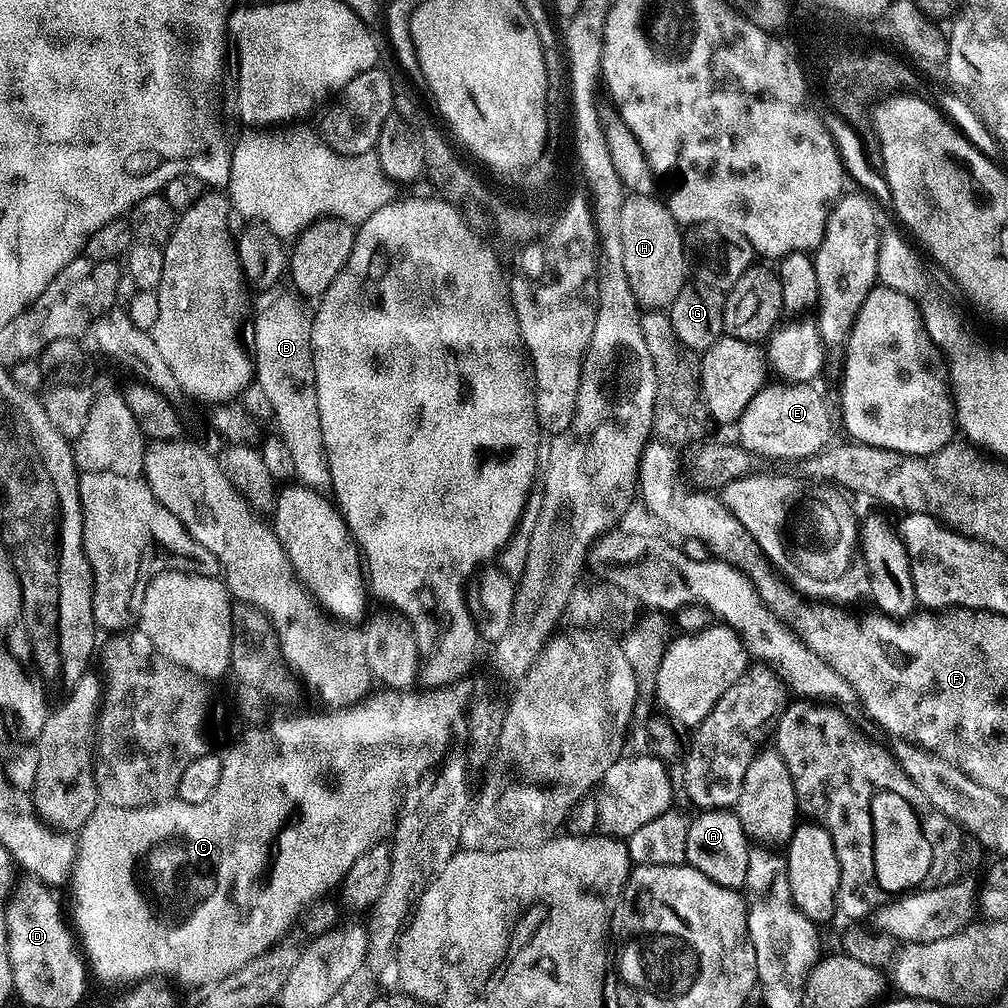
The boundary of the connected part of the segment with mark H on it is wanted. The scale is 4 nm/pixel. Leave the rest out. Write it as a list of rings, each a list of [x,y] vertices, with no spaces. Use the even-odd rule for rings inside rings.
[[[625,195],[621,210],[623,265],[630,290],[641,309],[671,308],[678,290],[686,283],[689,257],[684,250],[681,225],[673,218],[667,203],[655,195]]]

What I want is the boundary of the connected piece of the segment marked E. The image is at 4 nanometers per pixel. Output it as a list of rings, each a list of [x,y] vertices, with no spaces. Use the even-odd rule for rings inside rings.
[[[808,382],[769,383],[761,388],[740,414],[738,429],[740,447],[751,452],[753,457],[769,456],[772,460],[797,460],[823,452],[829,443],[828,410],[820,392]]]

